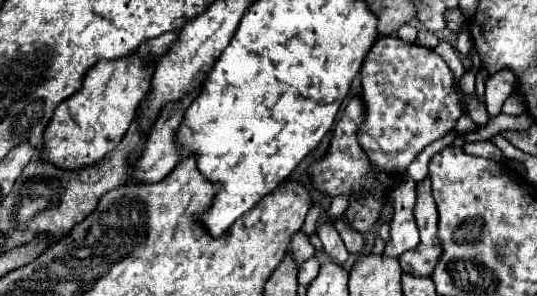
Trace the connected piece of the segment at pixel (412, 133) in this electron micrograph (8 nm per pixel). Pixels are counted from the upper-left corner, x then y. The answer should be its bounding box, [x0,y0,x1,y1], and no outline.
[358,35,490,171]

